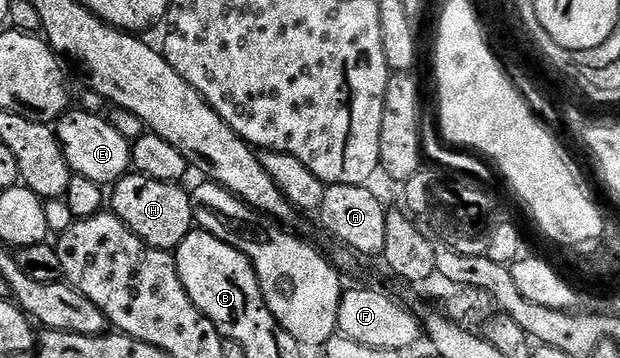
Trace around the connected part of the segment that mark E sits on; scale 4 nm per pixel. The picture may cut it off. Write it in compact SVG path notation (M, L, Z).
M69 110L60 117L55 130L66 162L75 175L98 182L101 186L111 186L123 176L129 175L132 145L126 138L122 138L122 134L118 134L118 130L114 130L111 119L89 112Z

